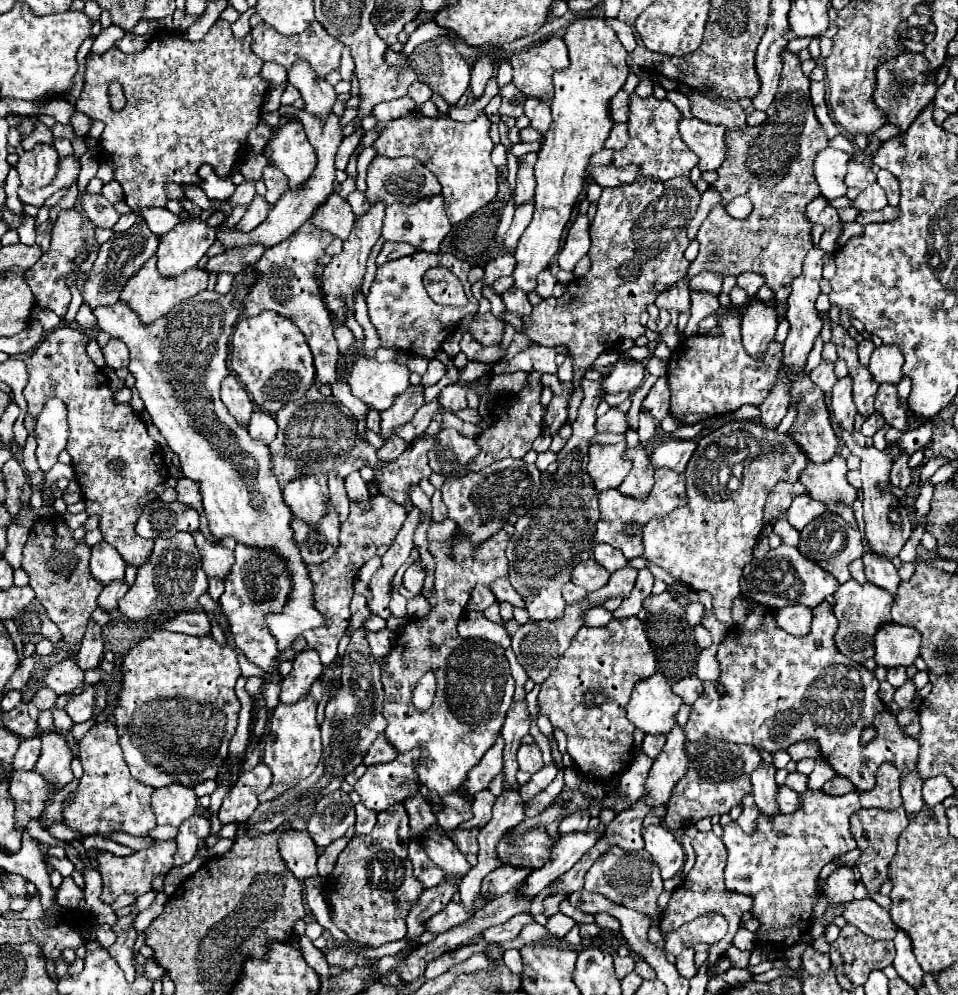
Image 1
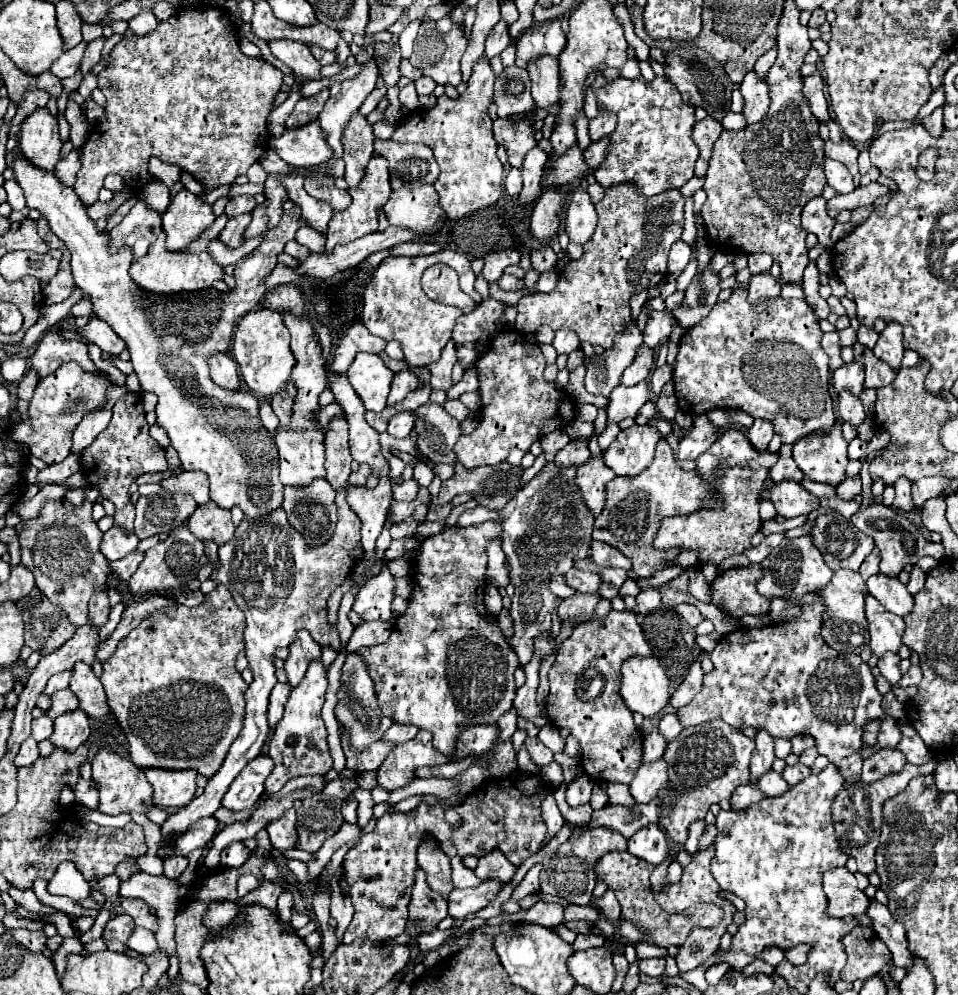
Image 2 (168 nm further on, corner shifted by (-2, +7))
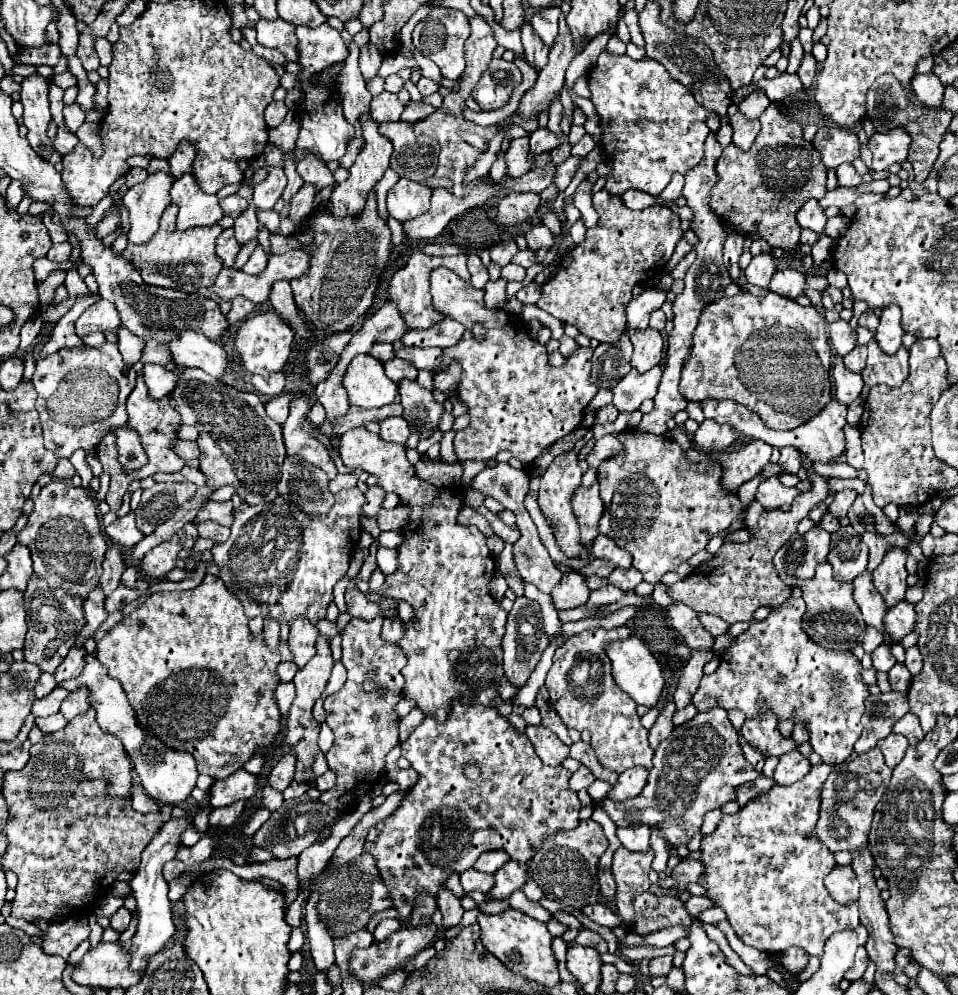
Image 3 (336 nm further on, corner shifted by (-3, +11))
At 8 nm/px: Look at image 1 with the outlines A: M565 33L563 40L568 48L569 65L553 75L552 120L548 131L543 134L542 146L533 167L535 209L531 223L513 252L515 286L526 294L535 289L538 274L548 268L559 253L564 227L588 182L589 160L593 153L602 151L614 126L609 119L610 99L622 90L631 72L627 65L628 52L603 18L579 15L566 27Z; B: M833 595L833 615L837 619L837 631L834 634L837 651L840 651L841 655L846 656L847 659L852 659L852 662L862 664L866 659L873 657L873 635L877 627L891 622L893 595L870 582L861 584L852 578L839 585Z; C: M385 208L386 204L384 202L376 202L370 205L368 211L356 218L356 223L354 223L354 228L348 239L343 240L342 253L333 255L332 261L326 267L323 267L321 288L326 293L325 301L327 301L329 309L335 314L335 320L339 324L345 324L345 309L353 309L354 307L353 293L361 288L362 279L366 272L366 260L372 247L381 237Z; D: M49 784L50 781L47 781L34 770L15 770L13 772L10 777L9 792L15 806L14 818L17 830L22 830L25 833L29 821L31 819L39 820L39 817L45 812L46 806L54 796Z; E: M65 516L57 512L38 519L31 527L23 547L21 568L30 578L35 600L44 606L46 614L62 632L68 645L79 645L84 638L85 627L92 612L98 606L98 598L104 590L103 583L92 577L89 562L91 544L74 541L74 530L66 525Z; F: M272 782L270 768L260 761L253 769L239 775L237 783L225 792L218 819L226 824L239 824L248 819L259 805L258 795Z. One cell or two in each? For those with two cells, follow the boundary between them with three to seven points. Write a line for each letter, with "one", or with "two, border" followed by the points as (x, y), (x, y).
A: one
B: one
C: one
D: one
E: one
F: one

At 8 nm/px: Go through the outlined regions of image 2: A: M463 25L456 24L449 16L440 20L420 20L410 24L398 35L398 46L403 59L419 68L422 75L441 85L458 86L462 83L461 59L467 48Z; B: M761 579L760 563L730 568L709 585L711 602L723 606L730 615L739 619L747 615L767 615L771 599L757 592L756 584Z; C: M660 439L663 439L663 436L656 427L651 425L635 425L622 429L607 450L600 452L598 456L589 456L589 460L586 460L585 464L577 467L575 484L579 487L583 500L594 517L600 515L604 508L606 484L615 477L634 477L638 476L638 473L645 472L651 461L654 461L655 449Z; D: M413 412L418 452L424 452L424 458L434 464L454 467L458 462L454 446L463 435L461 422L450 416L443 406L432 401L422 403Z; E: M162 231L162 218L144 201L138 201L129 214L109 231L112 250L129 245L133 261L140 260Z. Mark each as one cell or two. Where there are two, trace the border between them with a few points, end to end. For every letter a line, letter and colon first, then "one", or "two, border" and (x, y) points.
A: two, border (425, 20), (417, 30), (409, 58)
B: one
C: two, border (603, 452), (602, 461), (616, 476)
D: one
E: one

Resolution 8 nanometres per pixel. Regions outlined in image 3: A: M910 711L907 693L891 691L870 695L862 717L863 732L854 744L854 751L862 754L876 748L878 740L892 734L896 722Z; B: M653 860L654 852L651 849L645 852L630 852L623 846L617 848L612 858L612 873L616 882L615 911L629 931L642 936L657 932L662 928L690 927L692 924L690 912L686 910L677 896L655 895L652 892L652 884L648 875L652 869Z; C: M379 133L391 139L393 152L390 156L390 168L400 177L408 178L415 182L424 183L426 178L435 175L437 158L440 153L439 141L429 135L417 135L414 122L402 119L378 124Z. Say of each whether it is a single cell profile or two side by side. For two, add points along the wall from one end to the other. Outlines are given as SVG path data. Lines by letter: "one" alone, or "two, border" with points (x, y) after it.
A: one
B: one
C: one

